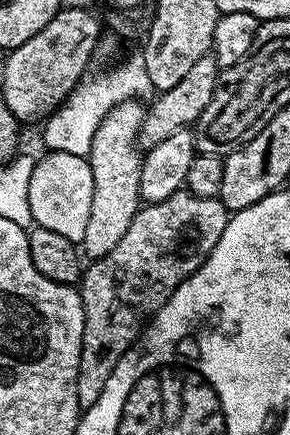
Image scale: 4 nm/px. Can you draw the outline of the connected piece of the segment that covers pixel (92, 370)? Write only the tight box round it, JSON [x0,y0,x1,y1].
[76,191,230,410]

